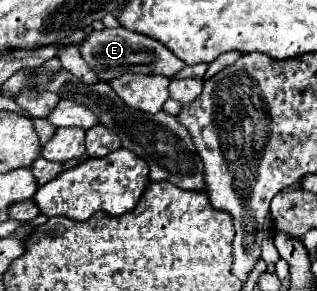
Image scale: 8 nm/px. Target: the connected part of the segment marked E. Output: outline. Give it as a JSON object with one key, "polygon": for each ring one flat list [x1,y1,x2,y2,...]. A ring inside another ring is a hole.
{"polygon":[[126,28,94,30,80,44,80,54,82,54,84,62,88,62,88,66,92,66,92,70,96,72,96,76,100,80,104,80,104,82,110,82,112,78,118,78,120,74,126,74,126,72,162,74,166,78,174,78,186,66,164,44,160,44,154,38,148,38,144,34,126,30]]}

